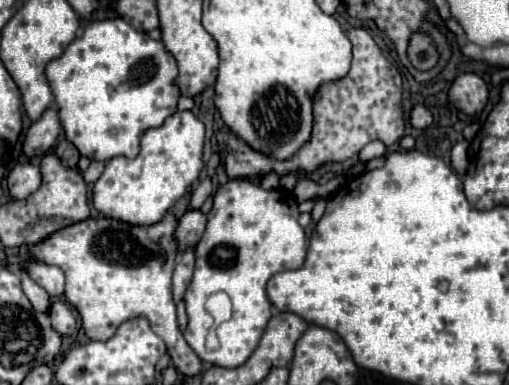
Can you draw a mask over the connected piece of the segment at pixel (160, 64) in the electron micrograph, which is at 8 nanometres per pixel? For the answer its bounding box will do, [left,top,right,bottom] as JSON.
[46,18,180,160]

